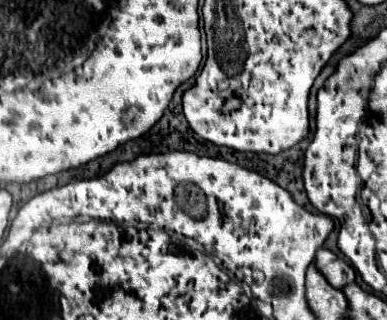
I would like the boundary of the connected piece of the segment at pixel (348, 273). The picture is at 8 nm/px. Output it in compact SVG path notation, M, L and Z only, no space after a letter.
M329 249L317 251L315 267L329 281L329 285L333 285L337 289L355 281L355 271L343 259L339 259L335 253L331 253Z

